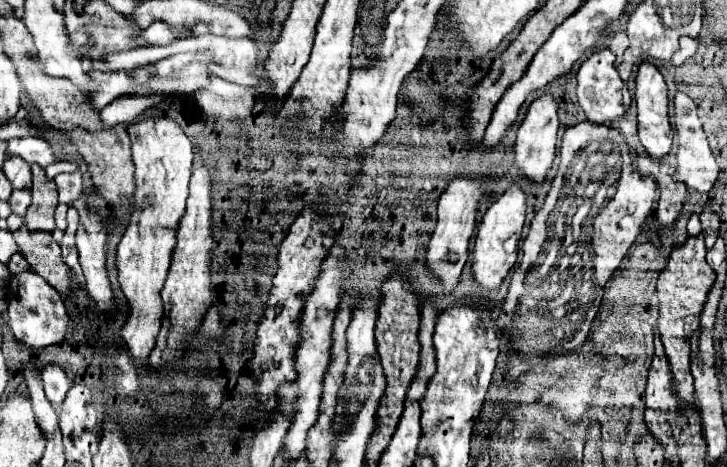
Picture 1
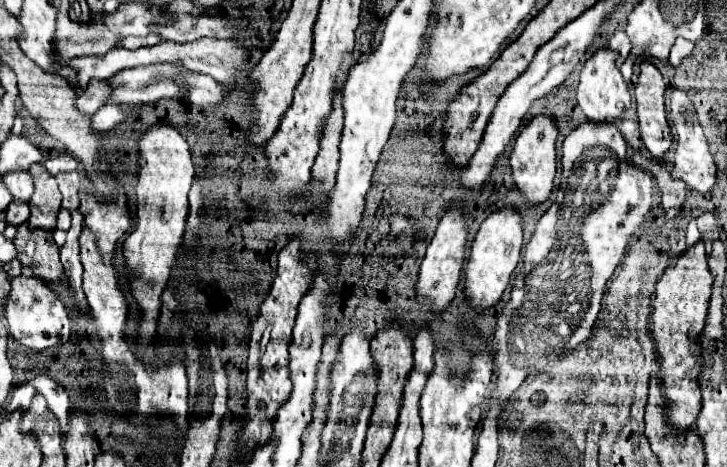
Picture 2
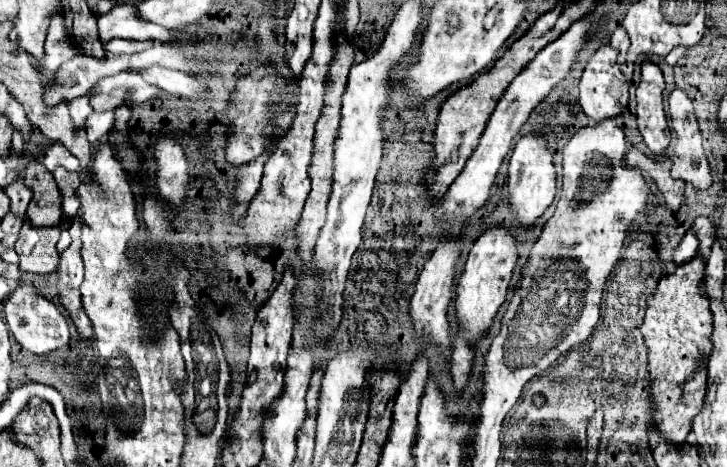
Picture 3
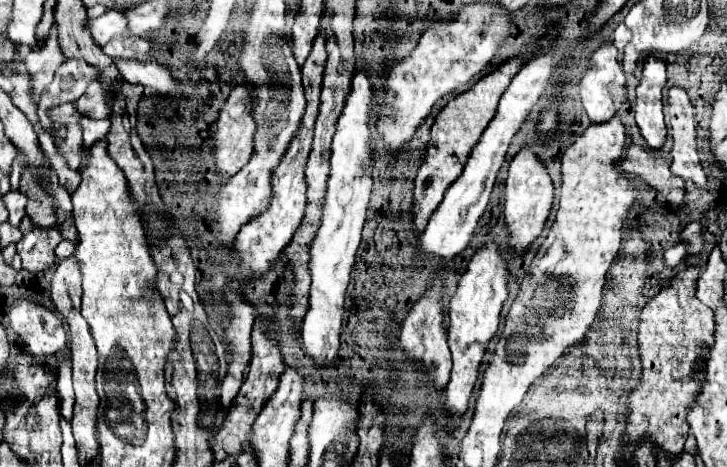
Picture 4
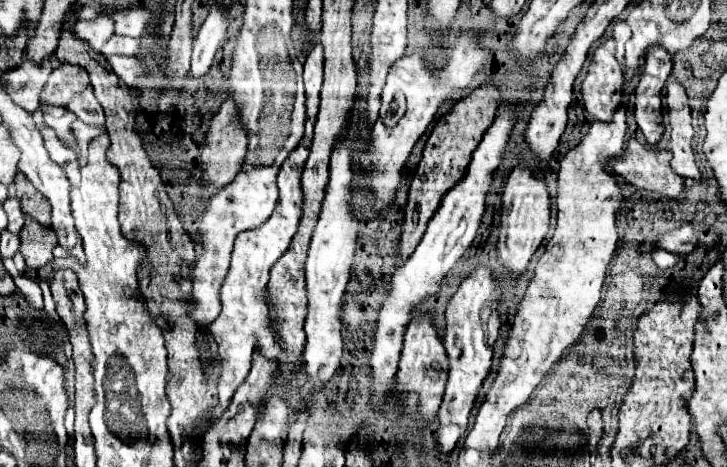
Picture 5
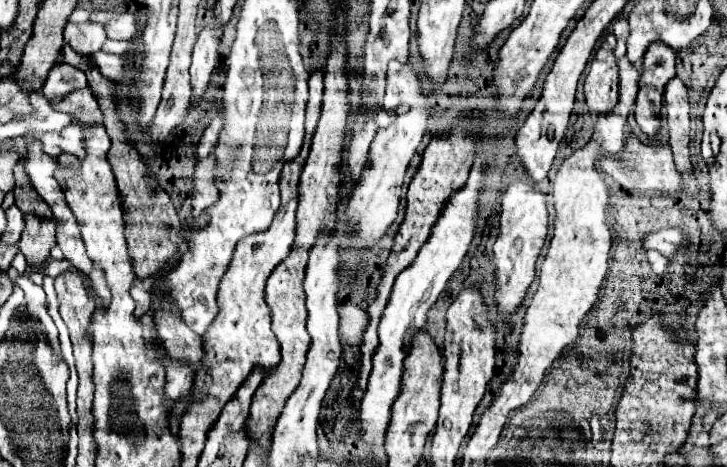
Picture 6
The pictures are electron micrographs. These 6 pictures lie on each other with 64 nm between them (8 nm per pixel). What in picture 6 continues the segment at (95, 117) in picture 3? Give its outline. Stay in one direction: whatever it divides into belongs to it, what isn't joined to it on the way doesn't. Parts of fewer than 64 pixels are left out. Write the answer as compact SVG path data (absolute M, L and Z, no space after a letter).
M72 122L66 126L62 132L40 132L36 134L38 140L42 140L42 148L48 156L56 158L60 152L70 152L82 158L84 154L84 138L82 138L82 128Z

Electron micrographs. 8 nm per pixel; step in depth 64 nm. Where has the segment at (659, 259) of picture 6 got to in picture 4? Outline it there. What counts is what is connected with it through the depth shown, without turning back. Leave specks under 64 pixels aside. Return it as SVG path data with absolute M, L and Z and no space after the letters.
M678 242L676 246L672 246L672 248L668 248L666 252L664 252L664 258L666 258L666 264L670 266L670 268L674 268L674 266L678 266L678 264L684 264L686 260L688 260L688 244L686 242Z

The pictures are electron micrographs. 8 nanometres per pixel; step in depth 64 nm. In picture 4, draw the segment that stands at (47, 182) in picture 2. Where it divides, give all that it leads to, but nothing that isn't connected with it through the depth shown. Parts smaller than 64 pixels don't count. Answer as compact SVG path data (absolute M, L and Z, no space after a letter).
M28 168L22 172L20 190L26 190L26 192L28 192L26 214L30 216L30 220L32 220L38 228L56 226L54 200L52 200L52 196L48 196L48 190L42 188L42 186L36 182L34 174L32 174Z

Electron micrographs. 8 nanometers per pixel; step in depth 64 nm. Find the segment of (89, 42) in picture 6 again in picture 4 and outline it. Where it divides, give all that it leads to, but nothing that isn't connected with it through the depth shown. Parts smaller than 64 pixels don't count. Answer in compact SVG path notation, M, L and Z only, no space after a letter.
M110 8L100 18L92 18L88 22L88 26L90 26L90 32L92 32L96 44L100 44L100 46L104 46L110 38L114 38L118 34L130 36L128 16L126 16L124 8Z

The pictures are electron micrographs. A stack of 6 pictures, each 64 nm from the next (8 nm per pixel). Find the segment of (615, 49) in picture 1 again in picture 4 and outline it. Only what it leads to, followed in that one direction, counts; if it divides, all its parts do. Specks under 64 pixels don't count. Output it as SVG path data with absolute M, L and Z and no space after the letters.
M623 22L620 23L614 30L613 43L620 52L618 57L620 62L623 60L624 48L630 42L631 38L632 34Z

